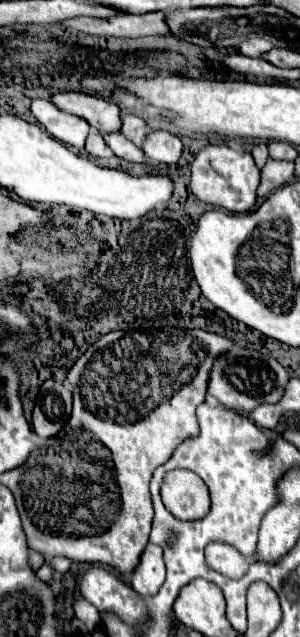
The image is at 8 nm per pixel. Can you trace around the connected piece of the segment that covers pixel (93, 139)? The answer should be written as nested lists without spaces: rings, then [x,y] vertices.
[[[91,131],[89,133],[87,143],[85,143],[85,151],[89,155],[95,155],[95,157],[113,157],[113,151],[105,145],[101,133],[97,133],[97,131]]]

